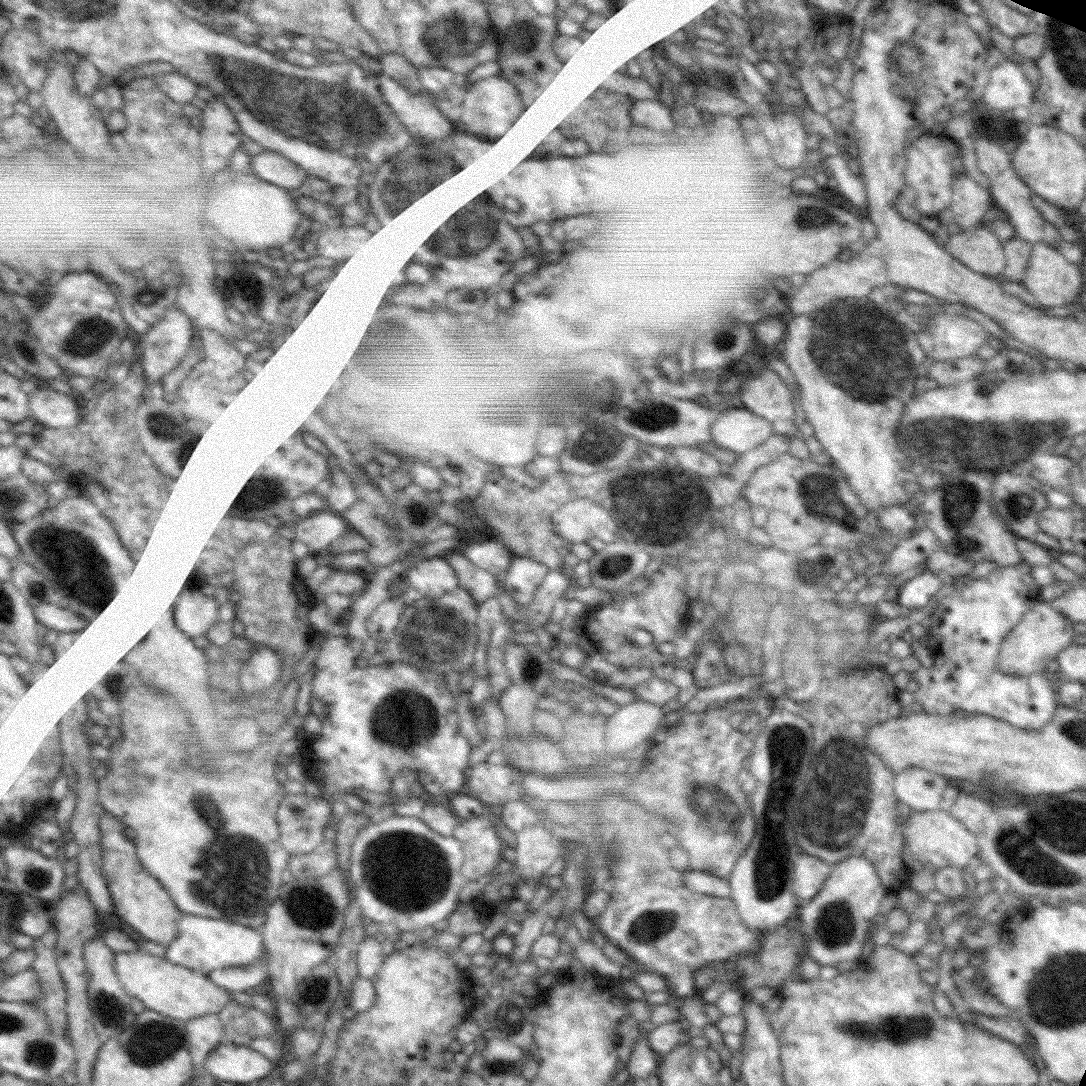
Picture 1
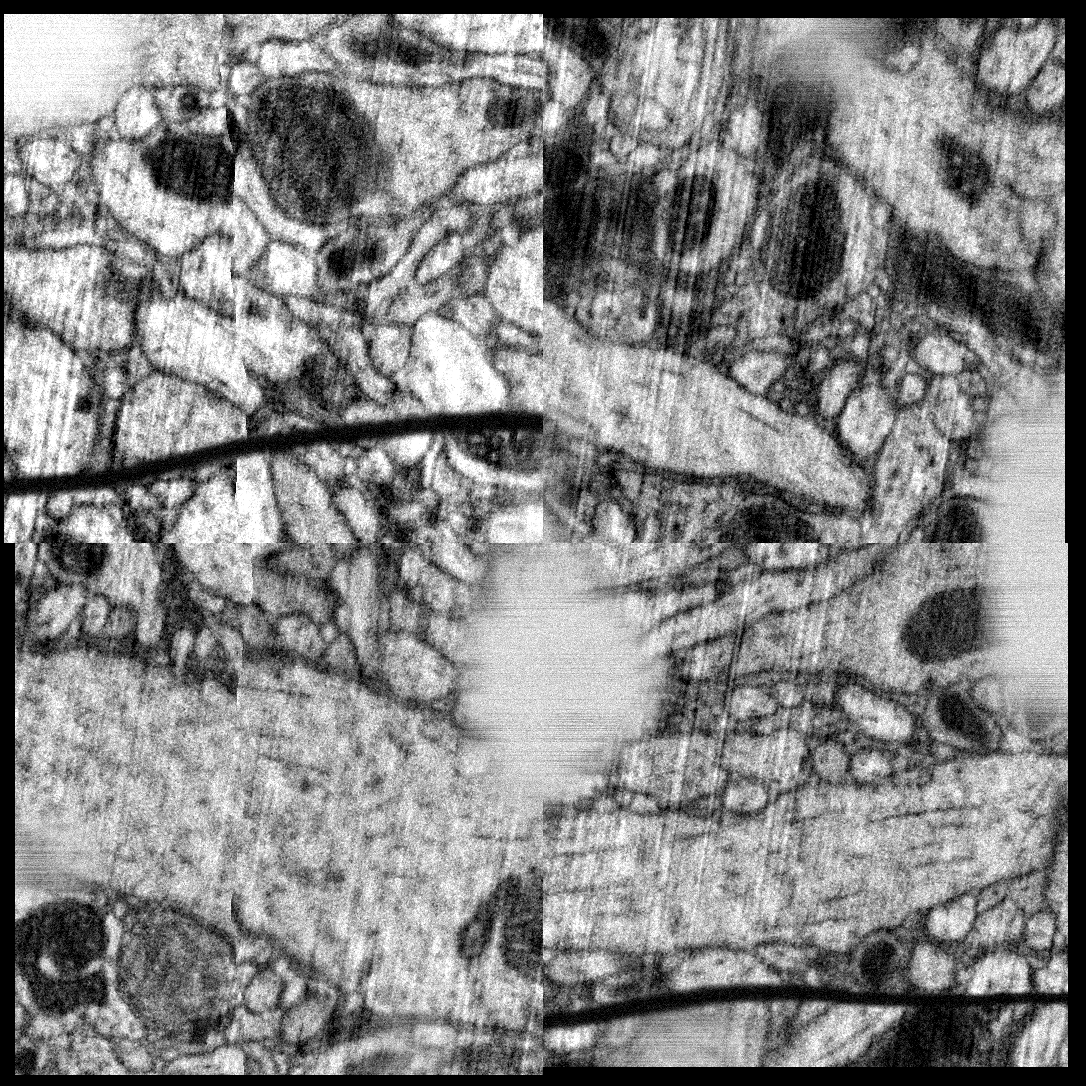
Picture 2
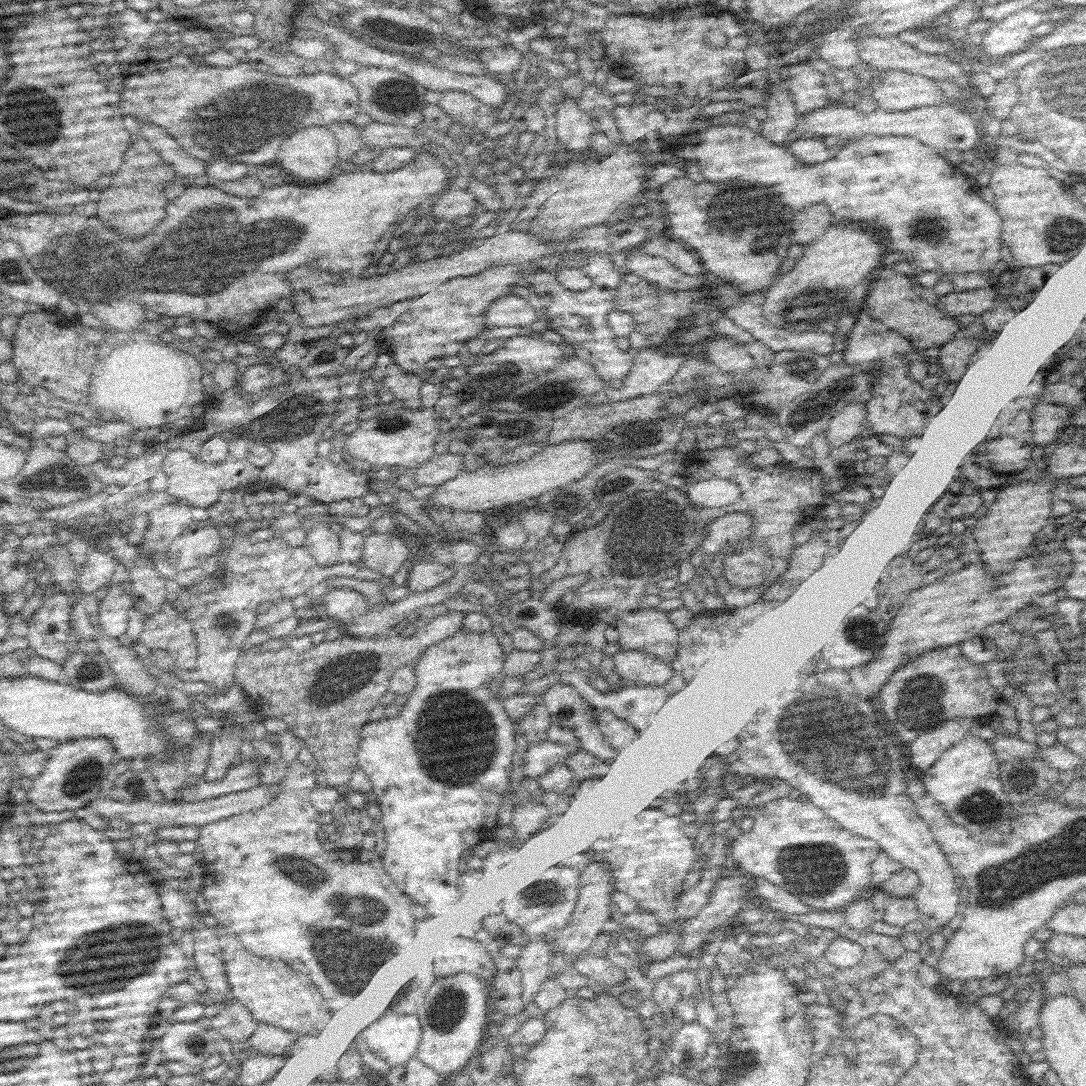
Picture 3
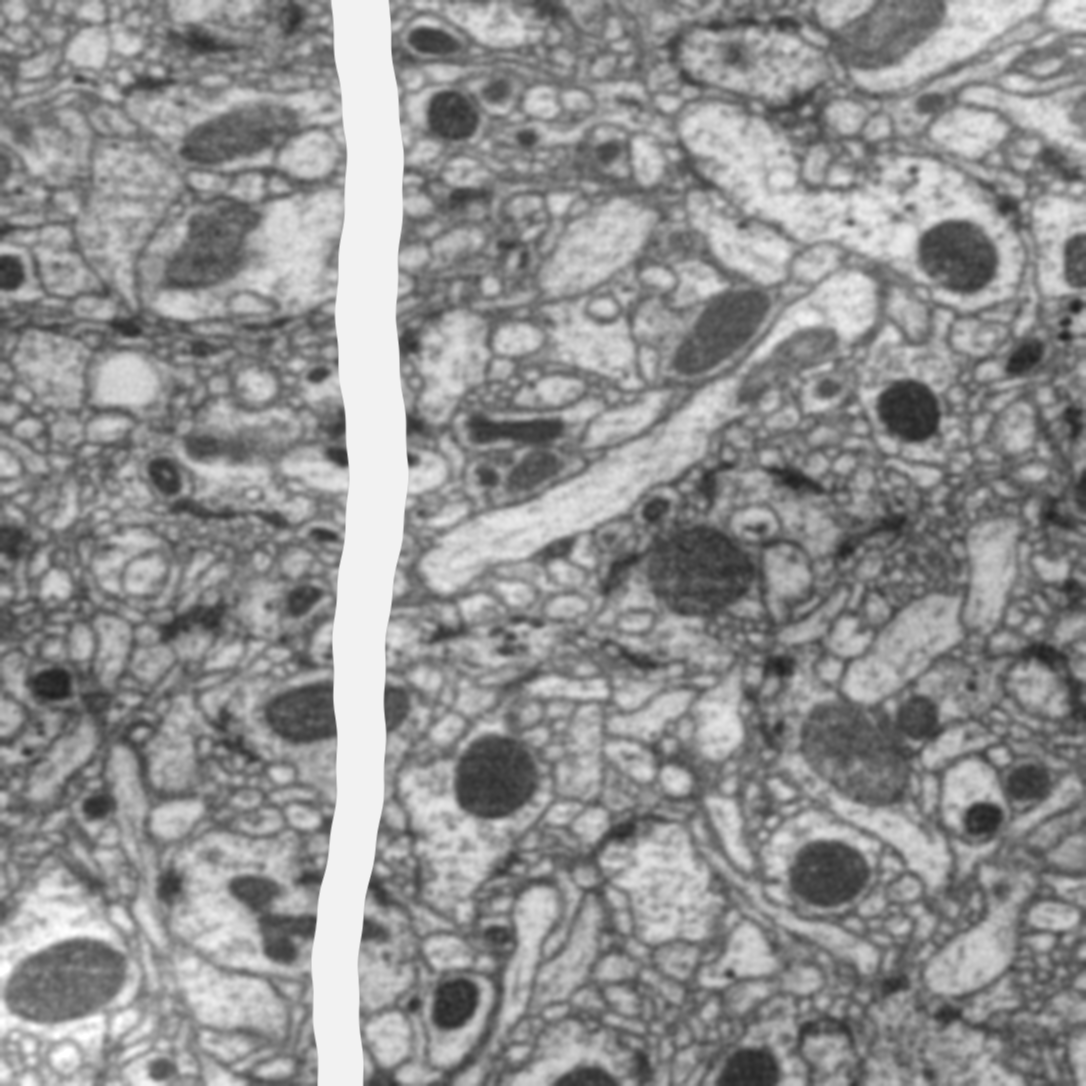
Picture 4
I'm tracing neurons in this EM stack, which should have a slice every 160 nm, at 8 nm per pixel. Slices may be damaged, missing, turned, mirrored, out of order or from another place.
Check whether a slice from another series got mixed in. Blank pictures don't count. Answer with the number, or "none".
2

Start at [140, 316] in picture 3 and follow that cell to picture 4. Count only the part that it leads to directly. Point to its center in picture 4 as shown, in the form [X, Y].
[90, 308]

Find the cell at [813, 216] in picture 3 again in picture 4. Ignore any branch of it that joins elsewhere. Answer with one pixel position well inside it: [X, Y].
[816, 262]

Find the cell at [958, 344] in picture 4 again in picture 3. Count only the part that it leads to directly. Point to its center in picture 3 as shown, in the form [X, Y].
[968, 306]

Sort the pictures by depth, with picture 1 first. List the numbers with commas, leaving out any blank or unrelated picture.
1, 3, 4

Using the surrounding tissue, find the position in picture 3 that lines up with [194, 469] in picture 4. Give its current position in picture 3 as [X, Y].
[229, 454]

